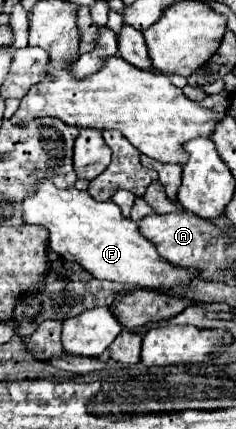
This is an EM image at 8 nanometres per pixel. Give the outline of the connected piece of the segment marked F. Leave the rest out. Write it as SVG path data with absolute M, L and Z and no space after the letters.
M41 180L37 184L37 192L29 196L29 200L23 200L23 216L27 224L37 224L49 230L49 248L57 252L61 258L81 264L91 276L99 280L111 280L119 284L131 284L135 288L153 288L159 292L167 292L171 288L185 288L191 284L191 280L201 278L201 272L197 268L181 268L169 264L165 258L161 258L155 250L155 246L139 232L139 224L131 218L125 218L121 210L111 202L97 202L87 192L79 192L77 188L57 188L51 180Z

